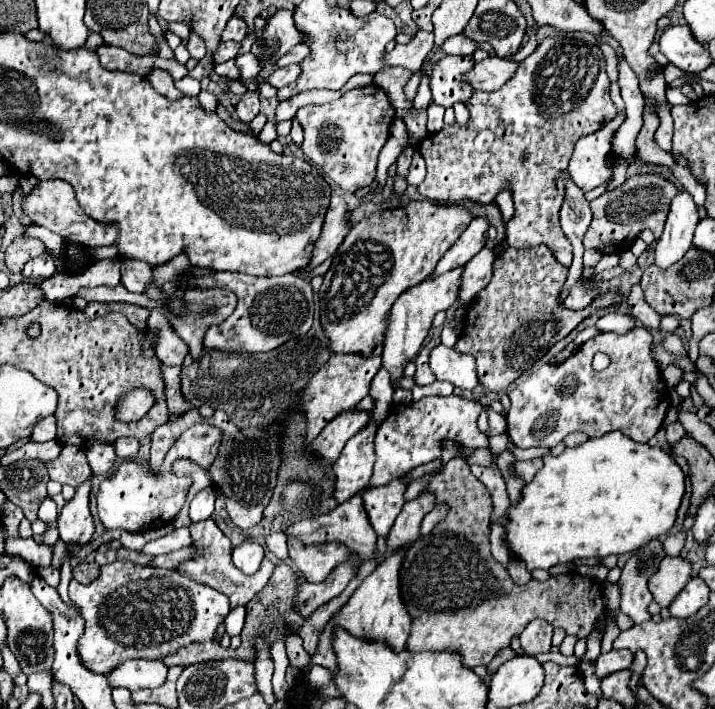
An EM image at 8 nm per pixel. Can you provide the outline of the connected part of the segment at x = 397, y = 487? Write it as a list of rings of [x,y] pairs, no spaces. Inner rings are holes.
[[[397,478],[397,480],[391,480],[391,484],[387,486],[367,488],[363,492],[361,496],[363,506],[367,512],[367,518],[371,516],[371,526],[377,536],[387,536],[387,532],[391,530],[397,514],[405,504],[405,498],[403,498],[405,488],[407,484],[401,478]]]

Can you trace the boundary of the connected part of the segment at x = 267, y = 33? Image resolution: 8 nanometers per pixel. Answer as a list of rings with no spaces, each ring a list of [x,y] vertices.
[[[277,10],[269,20],[261,36],[255,40],[251,52],[265,66],[261,76],[269,76],[275,70],[275,62],[285,56],[295,44],[301,44],[303,36],[293,24],[293,12]]]

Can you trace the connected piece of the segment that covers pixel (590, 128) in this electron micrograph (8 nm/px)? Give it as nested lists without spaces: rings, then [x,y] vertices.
[[[563,34],[541,40],[531,56],[519,62],[517,72],[495,92],[473,92],[469,98],[469,122],[463,126],[445,126],[437,134],[429,134],[421,140],[419,152],[427,162],[427,176],[419,184],[419,192],[439,202],[479,202],[489,204],[501,190],[509,190],[515,202],[515,216],[507,224],[507,244],[513,248],[531,248],[545,244],[563,266],[571,266],[571,242],[561,230],[559,208],[565,198],[563,172],[571,158],[573,146],[581,136],[593,134],[611,122],[617,108],[609,96],[609,84],[605,72],[605,56],[597,44],[585,40],[567,38]]]

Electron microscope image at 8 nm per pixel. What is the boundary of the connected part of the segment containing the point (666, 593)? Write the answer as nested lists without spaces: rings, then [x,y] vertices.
[[[667,556],[661,562],[659,570],[649,578],[649,590],[653,594],[653,600],[661,608],[667,608],[689,580],[691,580],[691,564],[681,556],[677,558]]]

